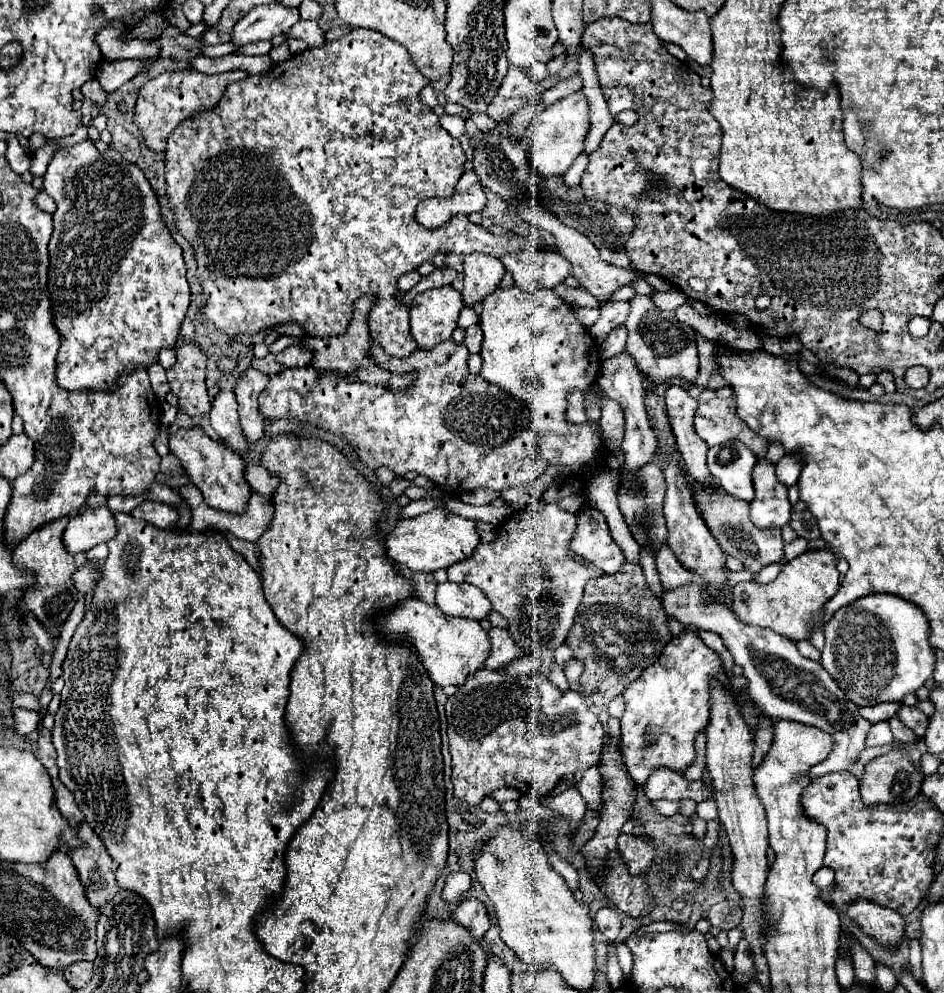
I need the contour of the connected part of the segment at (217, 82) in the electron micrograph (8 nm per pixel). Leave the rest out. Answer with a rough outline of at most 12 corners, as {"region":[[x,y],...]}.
{"region":[[245,71],[161,73],[135,103],[153,151]]}

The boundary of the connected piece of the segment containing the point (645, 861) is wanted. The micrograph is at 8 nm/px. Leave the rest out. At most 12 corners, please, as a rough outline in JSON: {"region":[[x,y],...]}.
{"region":[[621,835],[619,853],[633,875],[655,865],[649,837]]}

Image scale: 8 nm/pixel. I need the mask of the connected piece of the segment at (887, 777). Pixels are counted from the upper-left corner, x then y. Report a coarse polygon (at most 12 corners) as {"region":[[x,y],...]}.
{"region":[[903,747],[871,759],[861,777],[865,805],[905,803],[923,773]]}

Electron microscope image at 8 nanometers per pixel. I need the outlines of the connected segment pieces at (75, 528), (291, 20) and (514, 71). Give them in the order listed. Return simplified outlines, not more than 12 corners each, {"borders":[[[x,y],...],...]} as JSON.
{"borders":[[[107,505],[69,519],[63,545],[71,555],[107,543],[115,519]],[[267,3],[251,9],[233,29],[247,45],[287,33],[297,7]],[[509,67],[501,97],[533,93],[535,83],[519,67]]]}

